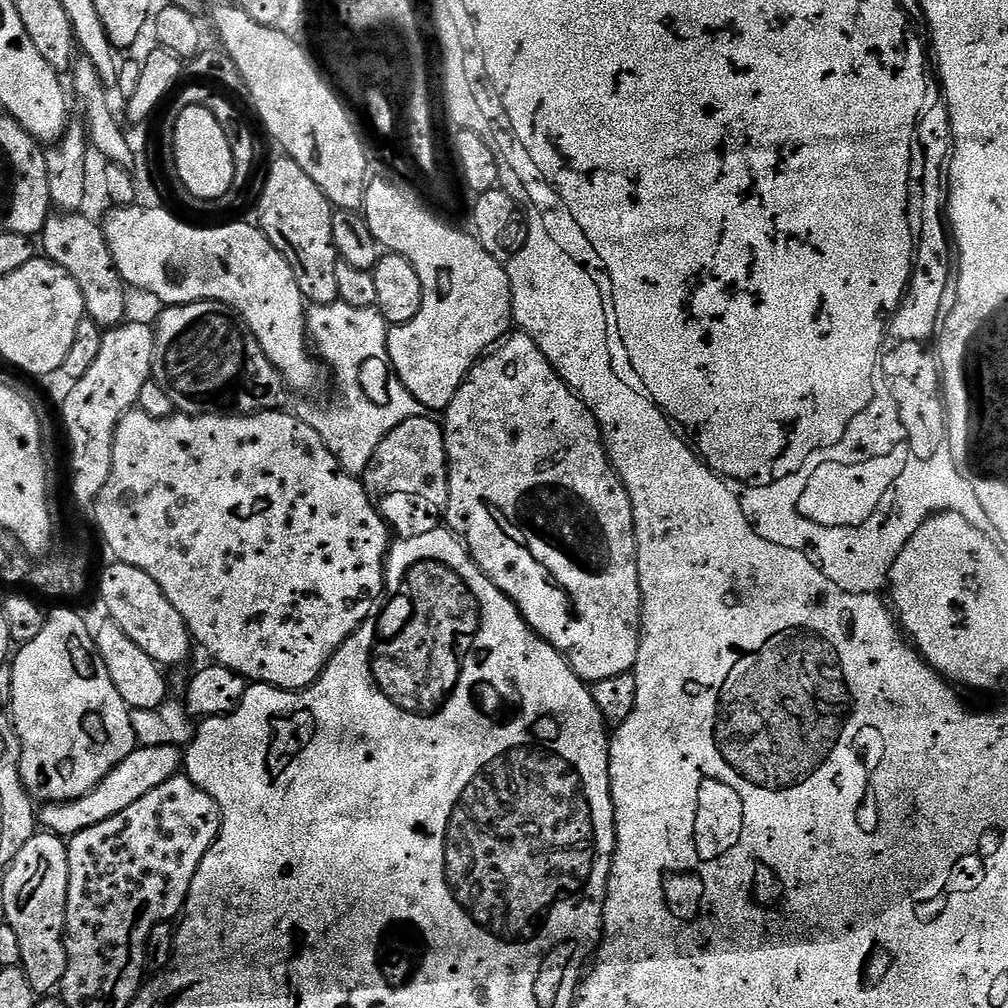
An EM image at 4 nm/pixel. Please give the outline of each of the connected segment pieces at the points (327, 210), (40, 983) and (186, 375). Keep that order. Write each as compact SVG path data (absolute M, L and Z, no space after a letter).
M279 158L268 168L264 189L260 192L260 205L255 219L264 237L290 262L294 278L309 305L335 304L339 301L336 269L336 247L332 229L332 203L322 194L318 182L298 166L298 162Z
M47 830L37 831L34 838L30 838L30 842L26 842L26 846L22 846L22 851L18 854L18 858L14 858L12 864L7 865L4 876L4 916L3 919L14 930L14 934L18 934L18 946L22 950L22 958L19 967L24 969L26 978L30 978L30 986L36 991L37 997L43 998L49 994L55 993L60 987L62 978L66 974L66 966L68 965L68 955L66 954L66 946L64 945L64 927L66 926L66 898L68 897L68 846L61 837L52 835Z
M213 300L193 304L173 304L163 309L160 321L155 321L156 363L155 383L170 394L176 412L186 416L209 414L247 414L250 412L274 412L285 407L286 385L283 376L266 358L258 338L245 326L243 319L232 309Z

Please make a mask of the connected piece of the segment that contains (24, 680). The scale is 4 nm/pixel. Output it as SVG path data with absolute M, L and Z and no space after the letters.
M72 606L53 607L56 609L47 613L42 634L34 642L19 645L20 653L10 660L12 717L22 746L22 782L33 801L44 804L67 804L90 794L138 746L132 725L133 709L110 682L110 670L106 670L106 662L98 654L93 629L88 629L87 622L68 607Z

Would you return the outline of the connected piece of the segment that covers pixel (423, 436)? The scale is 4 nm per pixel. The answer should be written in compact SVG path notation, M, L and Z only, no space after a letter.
M427 415L415 416L396 426L379 443L362 477L377 511L401 539L416 538L438 528L449 500L444 430L437 419L430 418L434 419Z

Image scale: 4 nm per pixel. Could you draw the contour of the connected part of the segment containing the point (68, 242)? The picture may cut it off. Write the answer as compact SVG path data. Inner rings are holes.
M75 212L52 214L44 227L43 240L43 255L78 282L87 319L94 321L101 330L125 323L127 316L124 315L128 312L128 296L124 293L126 285L114 262L114 254L110 254L103 227Z

